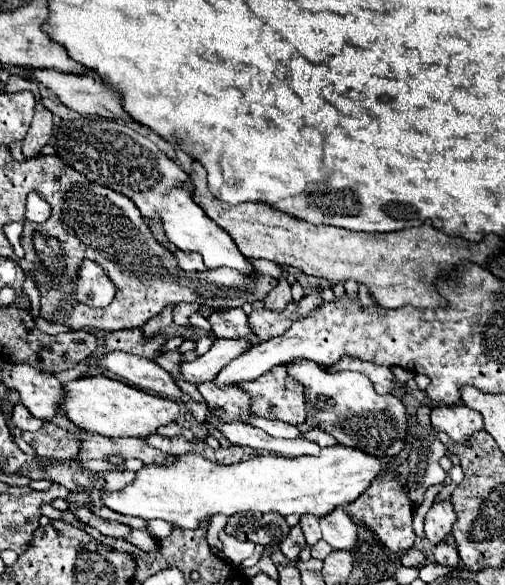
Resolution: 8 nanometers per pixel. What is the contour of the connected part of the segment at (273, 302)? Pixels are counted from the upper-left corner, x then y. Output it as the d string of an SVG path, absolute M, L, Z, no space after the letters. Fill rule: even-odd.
M280 277L276 289L274 289L272 293L268 293L268 297L264 299L264 307L266 307L268 311L282 311L282 309L286 309L286 305L288 305L290 301L292 301L290 283L288 283L284 277Z

